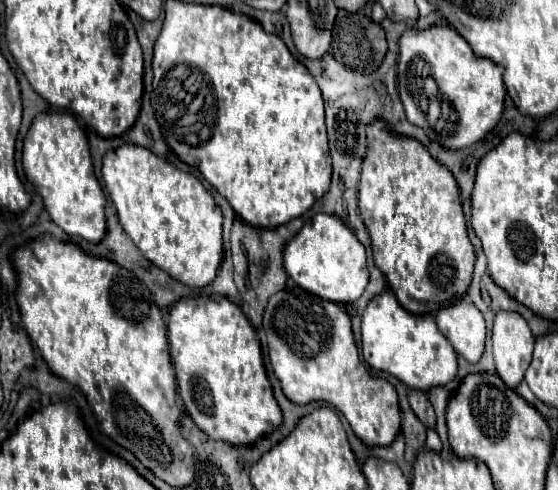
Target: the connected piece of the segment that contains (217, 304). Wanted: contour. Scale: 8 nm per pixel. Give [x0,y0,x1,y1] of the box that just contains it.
[168,297,282,445]

